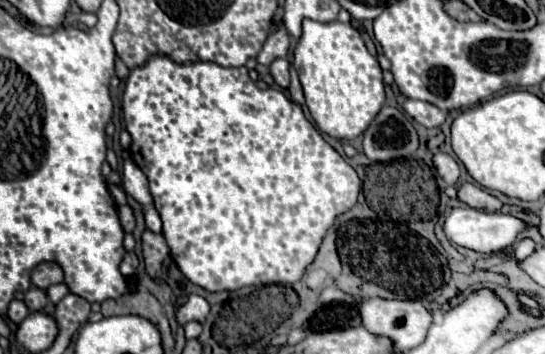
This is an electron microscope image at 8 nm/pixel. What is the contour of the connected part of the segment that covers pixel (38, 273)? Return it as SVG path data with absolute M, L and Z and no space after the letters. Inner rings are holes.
M39 263L31 273L31 285L39 289L49 289L63 281L63 271L55 263Z

